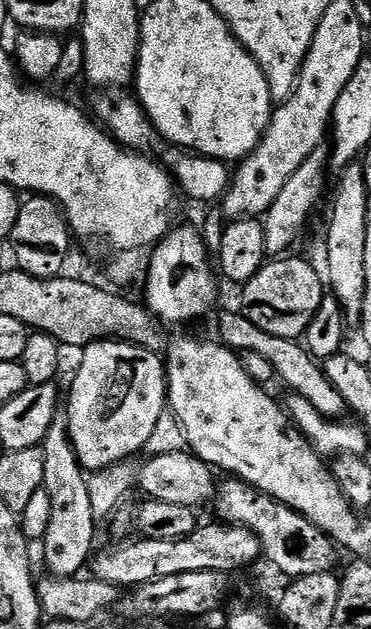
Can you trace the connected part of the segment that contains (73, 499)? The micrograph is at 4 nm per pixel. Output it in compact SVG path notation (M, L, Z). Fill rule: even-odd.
M62 411L55 414L54 421L40 444L40 487L48 491L48 499L52 503L48 531L40 542L42 557L50 568L47 570L56 577L77 577L83 572L85 565L87 568L91 564L92 554L95 552L96 518L92 511L92 495L88 495L88 473L78 462L78 456L70 442L66 414Z

